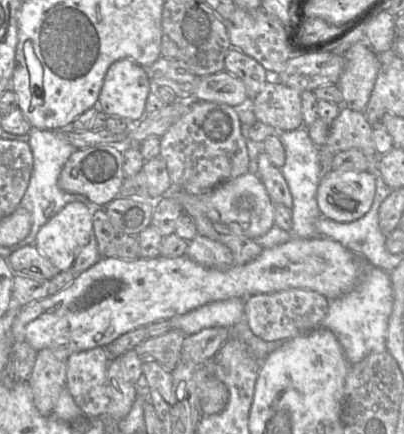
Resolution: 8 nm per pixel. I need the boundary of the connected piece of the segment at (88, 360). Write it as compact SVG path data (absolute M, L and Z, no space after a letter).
M105 347L76 352L67 358L66 387L83 416L98 417L106 413L110 399L107 395L107 367L111 358Z

